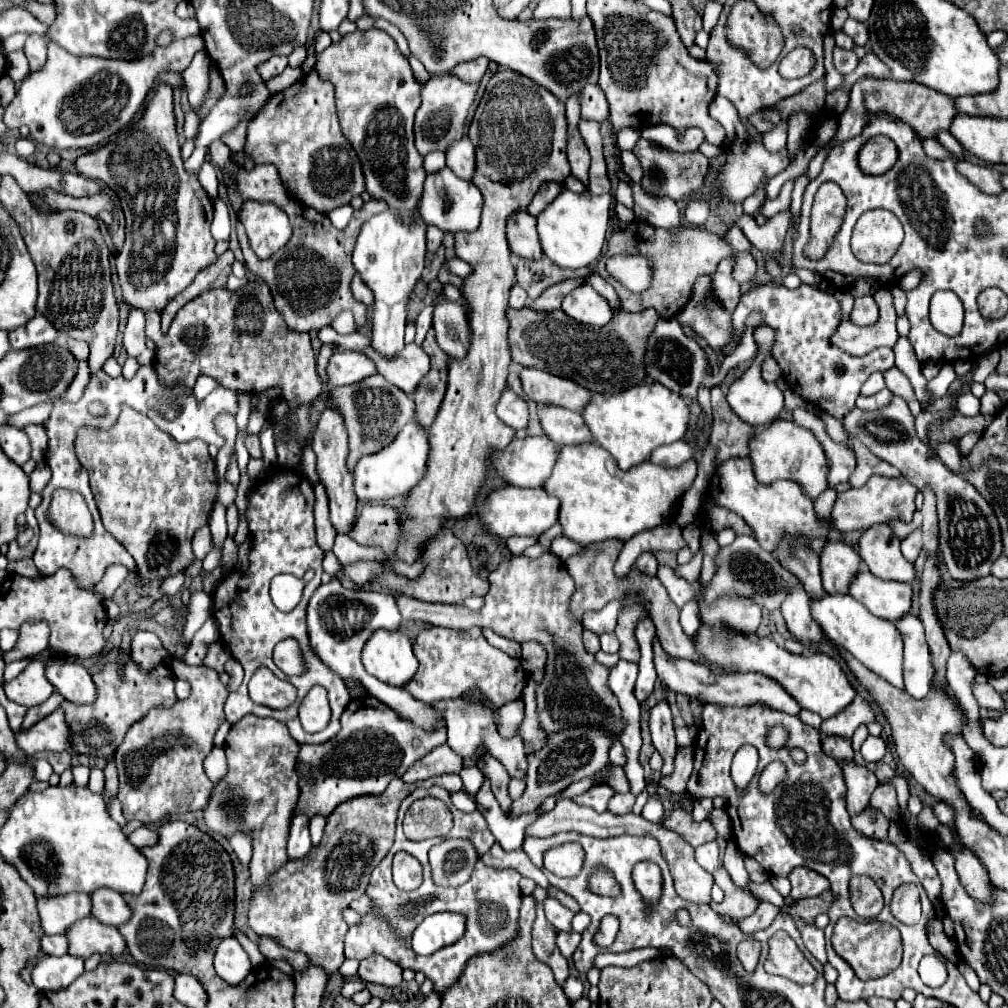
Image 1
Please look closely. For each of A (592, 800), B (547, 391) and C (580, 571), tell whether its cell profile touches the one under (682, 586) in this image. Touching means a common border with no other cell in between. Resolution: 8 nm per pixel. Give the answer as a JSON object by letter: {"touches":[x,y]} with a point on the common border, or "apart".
{"A":"apart","B":"apart","C":{"touches":[667,592]}}

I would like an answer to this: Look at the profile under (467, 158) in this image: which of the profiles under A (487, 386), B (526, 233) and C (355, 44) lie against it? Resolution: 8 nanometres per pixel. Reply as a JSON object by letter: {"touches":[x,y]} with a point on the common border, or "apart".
{"A":{"touches":[474,156]},"B":"apart","C":"apart"}

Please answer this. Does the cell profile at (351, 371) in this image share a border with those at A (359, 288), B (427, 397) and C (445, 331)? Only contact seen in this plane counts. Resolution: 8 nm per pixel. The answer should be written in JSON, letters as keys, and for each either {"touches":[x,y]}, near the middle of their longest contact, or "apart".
{"A":"apart","B":"apart","C":"apart"}

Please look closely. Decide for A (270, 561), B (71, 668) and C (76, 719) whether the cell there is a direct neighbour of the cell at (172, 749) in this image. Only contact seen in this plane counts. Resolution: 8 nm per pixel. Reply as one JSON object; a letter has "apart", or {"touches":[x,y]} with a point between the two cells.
{"A":{"touches":[224,705]},"B":"apart","C":{"touches":[138,720]}}

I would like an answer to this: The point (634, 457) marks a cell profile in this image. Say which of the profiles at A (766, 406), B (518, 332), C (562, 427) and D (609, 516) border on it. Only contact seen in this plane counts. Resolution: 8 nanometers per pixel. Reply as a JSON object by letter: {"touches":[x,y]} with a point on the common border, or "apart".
{"A":"apart","B":{"touches":[618,391]},"C":{"touches":[587,426]},"D":{"touches":[614,457]}}

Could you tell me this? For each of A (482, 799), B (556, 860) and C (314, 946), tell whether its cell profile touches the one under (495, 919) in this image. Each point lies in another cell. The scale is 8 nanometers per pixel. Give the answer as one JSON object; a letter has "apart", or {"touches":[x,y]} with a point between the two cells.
{"A":{"touches":[487,823]},"B":"apart","C":{"touches":[395,826]}}

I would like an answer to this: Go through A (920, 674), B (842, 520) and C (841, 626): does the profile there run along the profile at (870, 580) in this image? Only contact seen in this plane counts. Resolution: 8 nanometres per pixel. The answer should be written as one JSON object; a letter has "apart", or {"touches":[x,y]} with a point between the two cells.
{"A":{"touches":[902,616]},"B":"apart","C":{"touches":[868,609]}}

